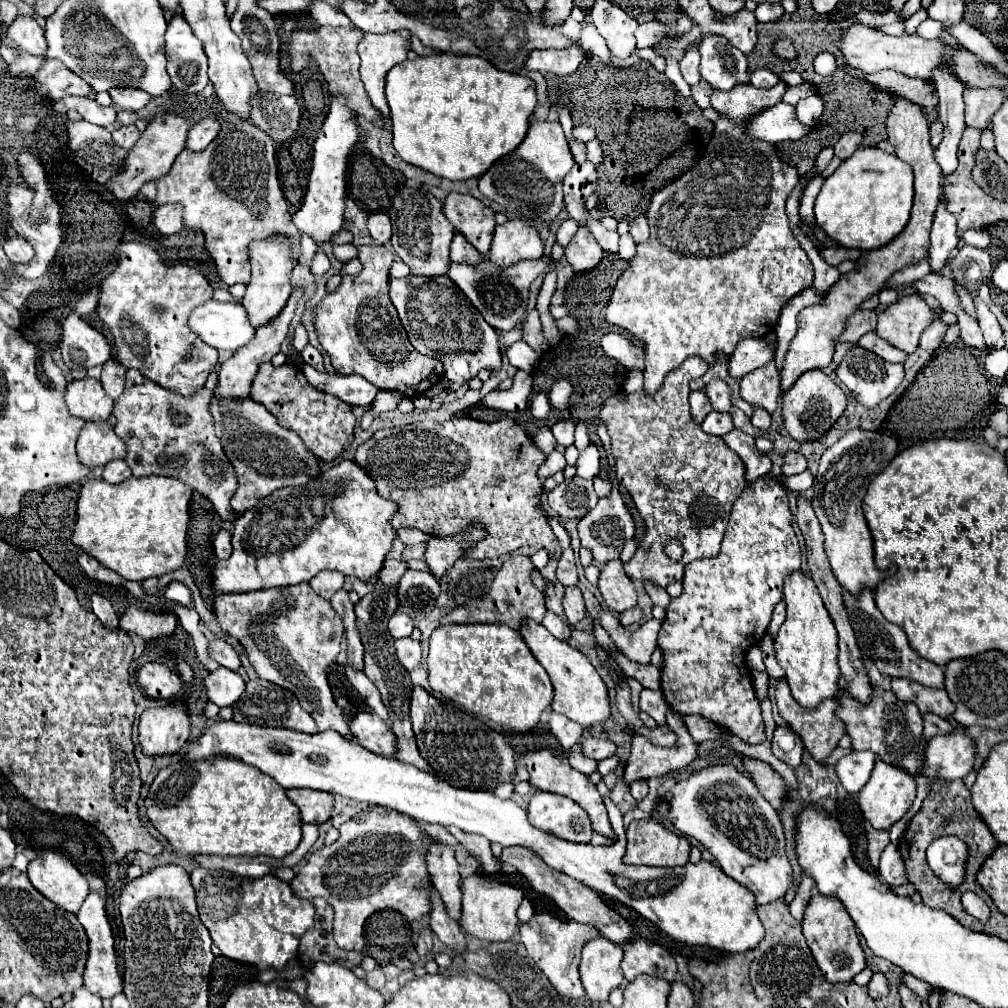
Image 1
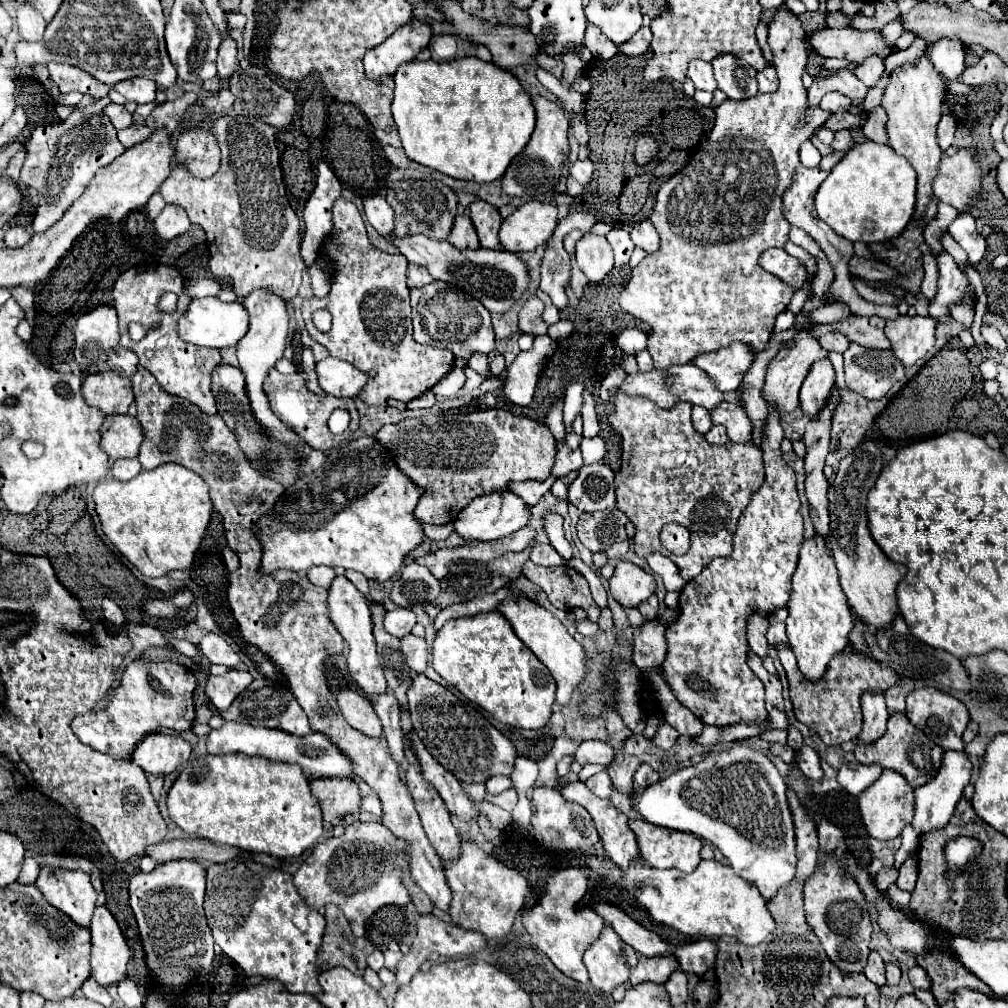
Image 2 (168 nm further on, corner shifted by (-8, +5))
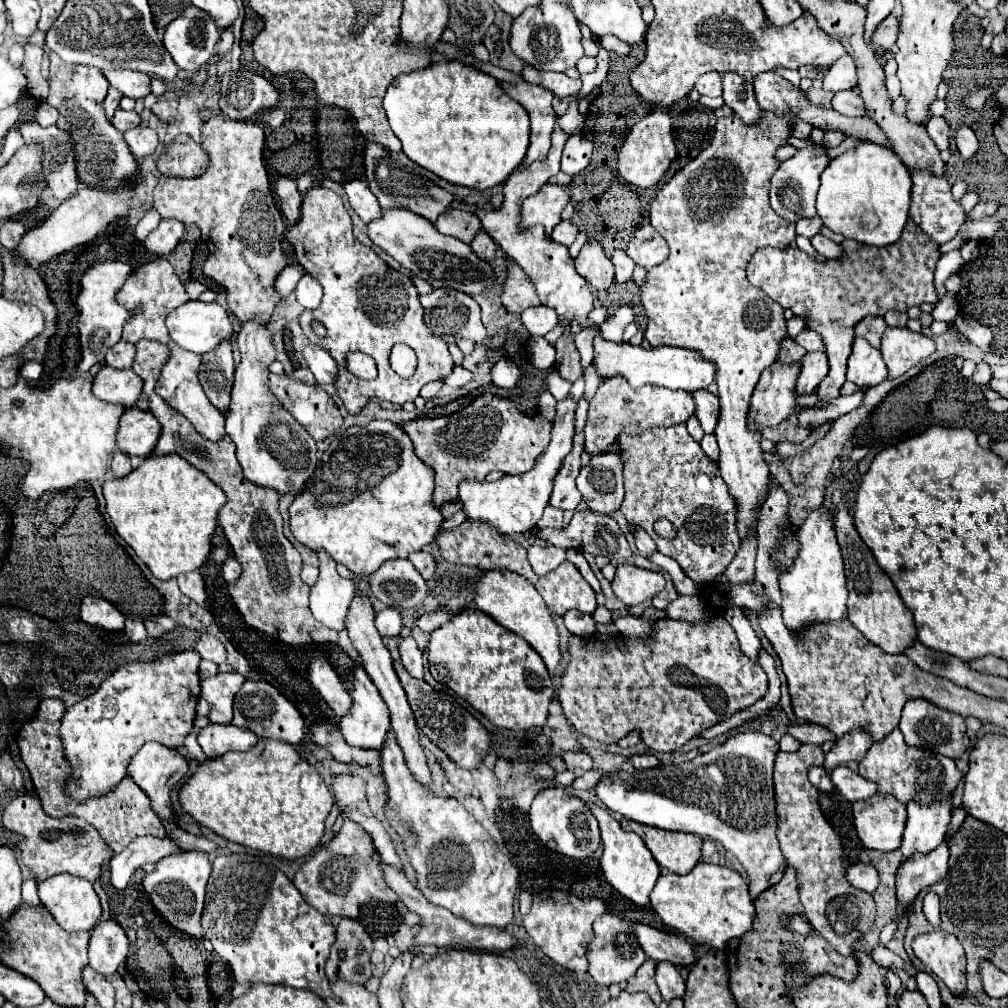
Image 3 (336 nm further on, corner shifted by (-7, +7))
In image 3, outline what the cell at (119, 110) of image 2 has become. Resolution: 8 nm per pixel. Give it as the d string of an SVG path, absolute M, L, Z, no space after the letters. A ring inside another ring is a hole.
M117 109L115 111L115 117L111 121L119 131L127 131L127 129L133 129L141 123L139 115L135 111L125 111L125 109Z

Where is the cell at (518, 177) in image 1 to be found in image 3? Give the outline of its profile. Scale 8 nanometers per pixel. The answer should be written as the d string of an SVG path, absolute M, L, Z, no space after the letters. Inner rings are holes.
M501 83L501 87L519 101L531 117L531 143L525 155L523 165L531 165L533 161L545 161L551 149L551 133L557 123L557 115L551 107L551 91L531 83Z

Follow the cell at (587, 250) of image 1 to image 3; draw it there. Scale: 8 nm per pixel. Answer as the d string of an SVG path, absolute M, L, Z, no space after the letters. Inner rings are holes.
M589 241L581 247L581 251L575 259L575 269L597 291L607 289L615 277L613 275L613 263L605 255L603 247L597 241Z

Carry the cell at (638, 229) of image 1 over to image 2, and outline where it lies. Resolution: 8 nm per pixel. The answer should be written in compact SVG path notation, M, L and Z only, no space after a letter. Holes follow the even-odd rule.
M650 219L634 225L634 229L630 231L630 239L636 247L644 249L646 253L654 253L654 251L660 249L660 237L658 237L656 229L652 227Z

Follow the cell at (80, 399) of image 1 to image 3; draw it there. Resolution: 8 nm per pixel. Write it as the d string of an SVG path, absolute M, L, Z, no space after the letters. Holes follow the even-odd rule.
M101 367L99 373L93 377L93 393L101 401L119 403L133 407L141 395L143 381L131 369L119 371L113 367Z

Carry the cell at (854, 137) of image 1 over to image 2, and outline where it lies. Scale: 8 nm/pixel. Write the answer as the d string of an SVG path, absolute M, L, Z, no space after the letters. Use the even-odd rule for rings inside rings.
M842 129L842 131L836 131L836 133L834 133L834 141L830 143L830 147L832 147L834 151L846 151L850 143L852 143L852 135L850 135L850 131Z

